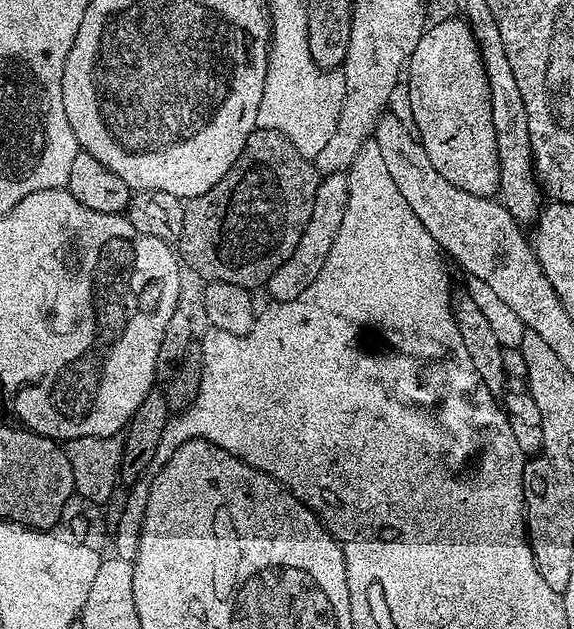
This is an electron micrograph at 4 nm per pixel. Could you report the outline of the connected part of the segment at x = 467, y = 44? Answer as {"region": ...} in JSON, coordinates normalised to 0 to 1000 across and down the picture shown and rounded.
{"region":[[[803,27],[754,37],[737,48],[725,78],[714,86],[711,118],[704,126],[718,161],[720,207],[739,243],[746,243],[753,254],[760,275],[768,275],[784,293],[794,294],[794,300],[808,300],[808,307],[845,316],[862,315],[871,294],[871,250],[864,240],[864,203],[857,196],[850,122],[843,116],[833,67],[819,38]]]}

